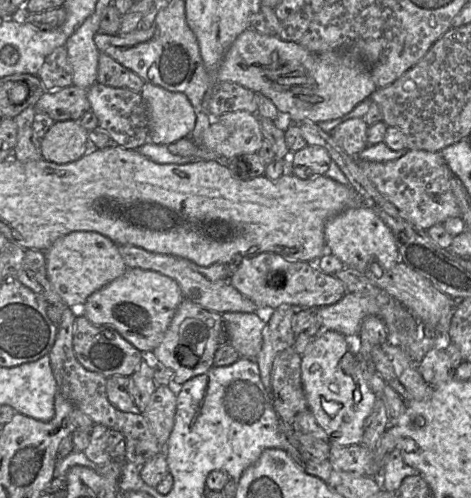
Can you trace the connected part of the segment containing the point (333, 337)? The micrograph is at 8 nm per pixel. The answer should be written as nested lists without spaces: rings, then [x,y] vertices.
[[[322,330],[301,355],[301,378],[308,408],[328,436],[329,443],[341,446],[362,443],[364,422],[377,400],[361,368],[359,339],[359,334],[344,336],[336,331]]]

